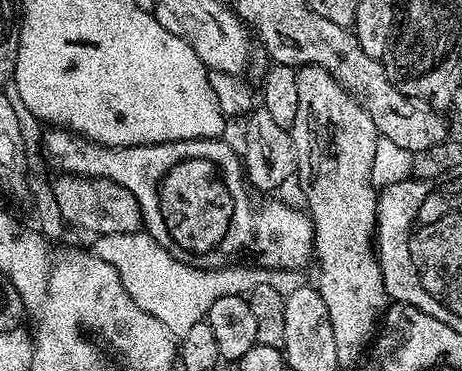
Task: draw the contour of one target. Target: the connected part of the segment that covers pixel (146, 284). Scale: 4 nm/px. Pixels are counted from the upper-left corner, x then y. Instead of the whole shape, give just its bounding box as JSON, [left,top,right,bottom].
[92,232,304,335]

